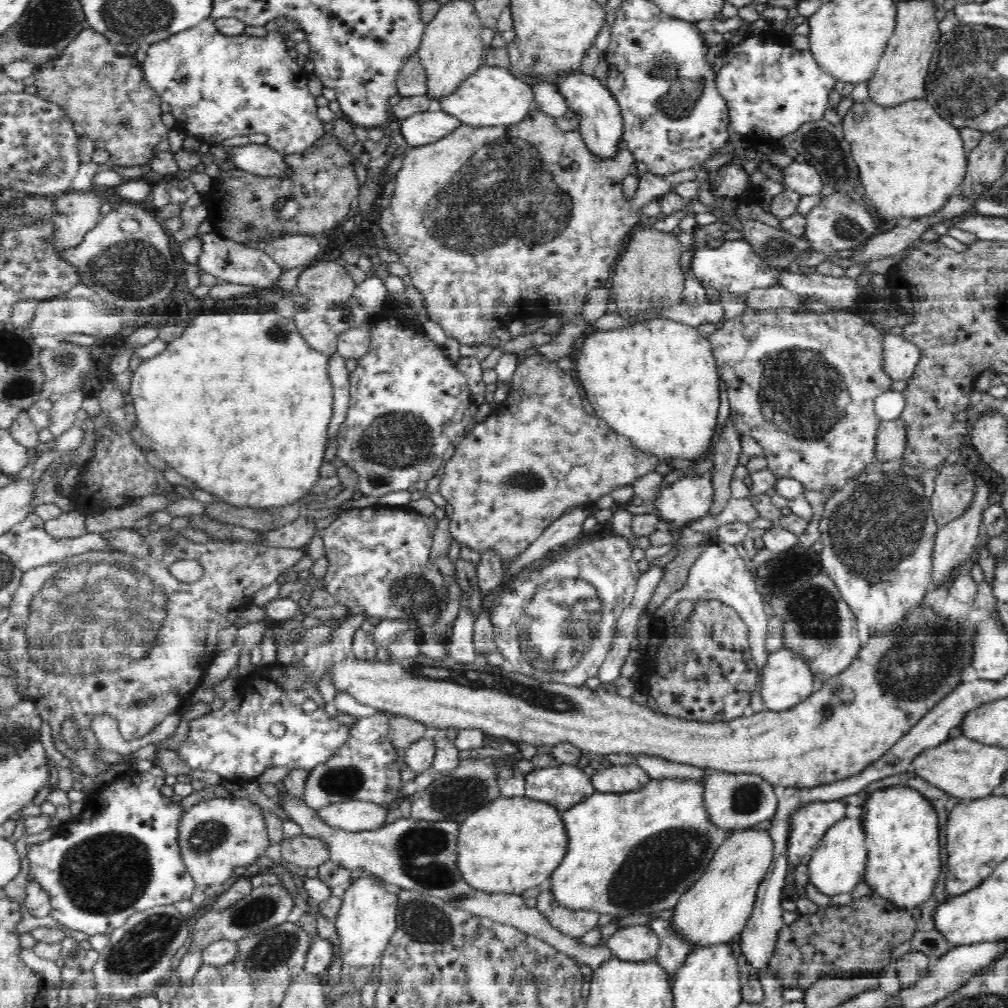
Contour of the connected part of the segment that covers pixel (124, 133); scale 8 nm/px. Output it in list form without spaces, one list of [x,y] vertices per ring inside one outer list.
[[[82,30],[58,57],[42,64],[35,73],[38,97],[62,107],[74,124],[84,128],[96,148],[110,153],[110,163],[118,166],[140,166],[152,160],[156,146],[166,140],[169,128],[162,121],[162,99],[146,84],[143,65],[132,56],[117,54],[114,46],[94,30]]]

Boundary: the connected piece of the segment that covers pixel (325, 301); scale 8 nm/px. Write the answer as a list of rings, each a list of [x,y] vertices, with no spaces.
[[[322,261],[300,274],[296,288],[314,304],[332,306],[353,296],[356,285],[347,269],[337,261]]]

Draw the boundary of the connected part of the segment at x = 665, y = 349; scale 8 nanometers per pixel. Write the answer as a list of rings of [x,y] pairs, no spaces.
[[[646,318],[629,327],[592,328],[576,356],[576,376],[595,412],[611,430],[626,436],[643,454],[698,458],[712,448],[720,395],[717,362],[710,342],[697,329],[666,318]]]

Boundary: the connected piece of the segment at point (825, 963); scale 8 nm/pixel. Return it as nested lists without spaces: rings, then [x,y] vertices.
[[[875,895],[852,899],[844,906],[832,904],[830,908],[819,908],[814,914],[801,915],[781,928],[768,971],[785,988],[803,991],[826,977],[877,975],[893,964],[894,950],[910,940],[916,932],[915,926],[910,910]]]

